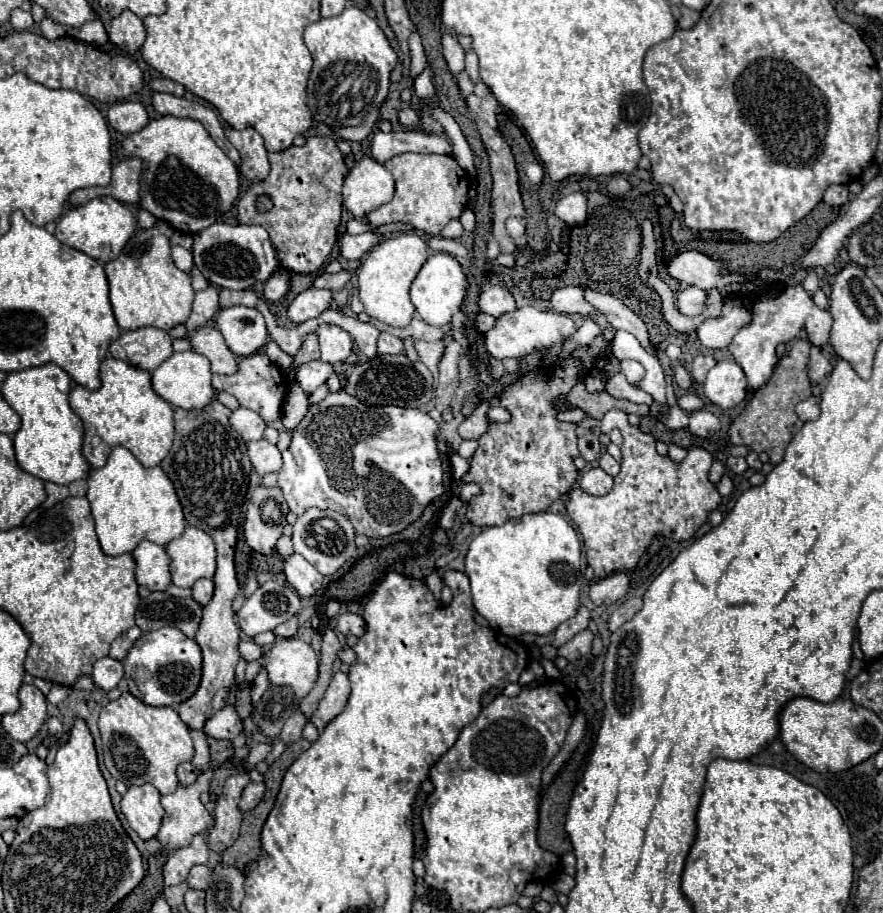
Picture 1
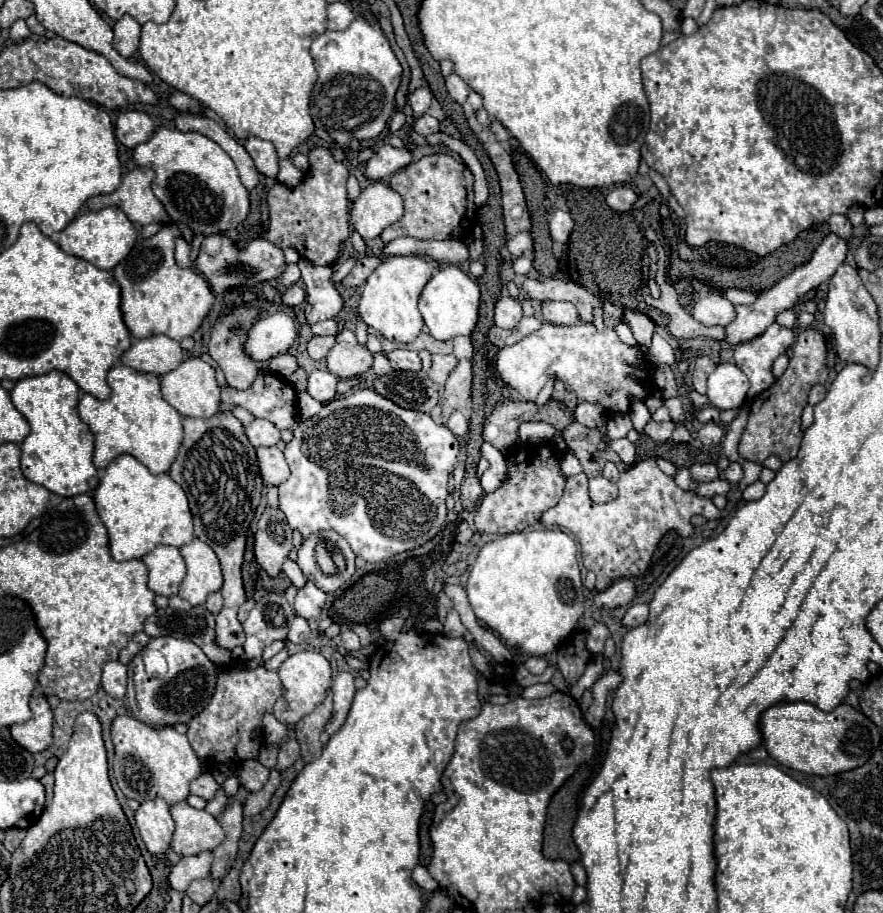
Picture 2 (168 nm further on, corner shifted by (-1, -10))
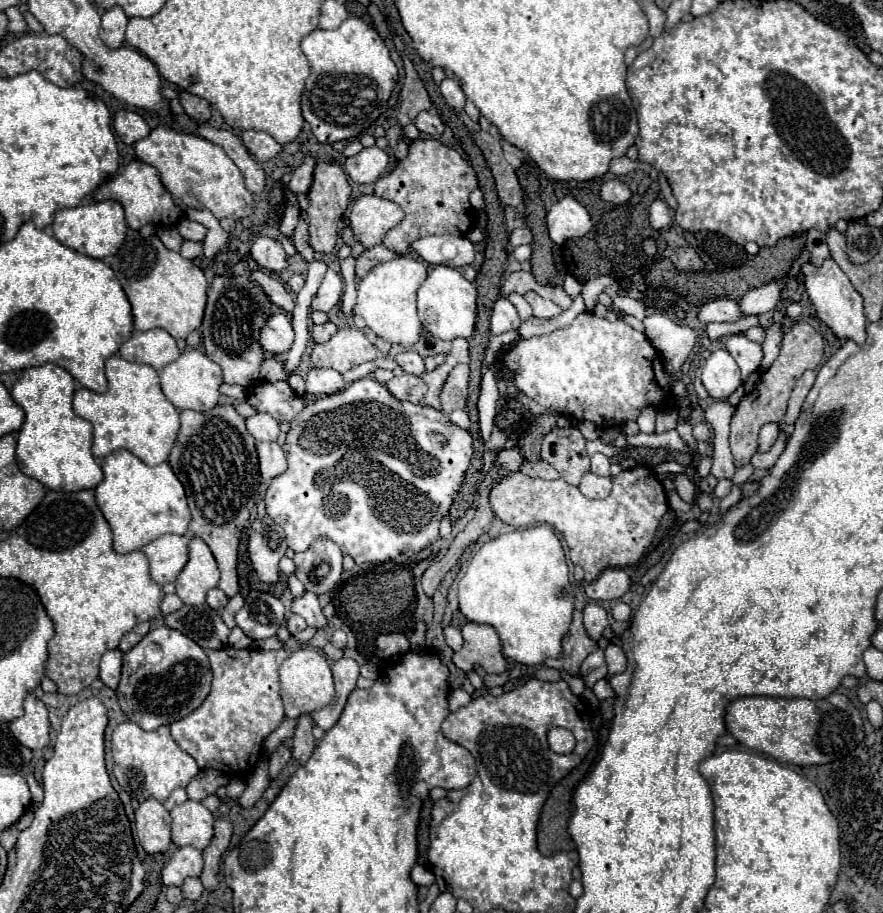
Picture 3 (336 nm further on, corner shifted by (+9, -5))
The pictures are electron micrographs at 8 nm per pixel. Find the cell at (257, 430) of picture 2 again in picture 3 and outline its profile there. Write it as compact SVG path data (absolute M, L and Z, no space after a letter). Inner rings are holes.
M256 413L250 419L246 419L246 429L256 441L276 441L280 433L278 421L268 413Z

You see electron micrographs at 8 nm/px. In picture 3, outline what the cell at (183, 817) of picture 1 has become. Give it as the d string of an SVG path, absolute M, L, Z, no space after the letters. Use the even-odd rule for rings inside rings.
M184 801L170 811L172 817L172 843L176 847L192 845L196 849L208 847L212 839L212 813L198 801Z

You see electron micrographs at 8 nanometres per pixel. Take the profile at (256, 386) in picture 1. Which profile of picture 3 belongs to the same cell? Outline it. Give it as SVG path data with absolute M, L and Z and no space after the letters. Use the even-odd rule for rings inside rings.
M260 381L248 391L246 401L258 413L270 413L276 421L292 421L304 409L304 399L290 389L288 381Z

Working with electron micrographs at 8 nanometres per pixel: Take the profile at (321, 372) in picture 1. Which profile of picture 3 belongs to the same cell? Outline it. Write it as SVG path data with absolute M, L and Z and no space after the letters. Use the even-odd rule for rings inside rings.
M310 369L306 375L306 393L310 397L320 397L320 395L330 395L340 389L344 389L346 383L338 371L332 369Z

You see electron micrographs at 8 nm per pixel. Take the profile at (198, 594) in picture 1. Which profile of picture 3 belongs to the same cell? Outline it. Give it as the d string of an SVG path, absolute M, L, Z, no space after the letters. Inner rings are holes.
M210 589L210 591L206 593L206 603L208 603L212 609L222 609L222 607L228 603L228 599L226 599L226 595L224 595L220 589Z

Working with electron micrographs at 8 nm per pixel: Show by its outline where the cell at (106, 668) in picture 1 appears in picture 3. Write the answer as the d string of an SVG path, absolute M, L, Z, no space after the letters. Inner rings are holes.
M118 649L106 651L100 661L100 679L106 687L116 689L120 683L120 665L122 665L122 653Z

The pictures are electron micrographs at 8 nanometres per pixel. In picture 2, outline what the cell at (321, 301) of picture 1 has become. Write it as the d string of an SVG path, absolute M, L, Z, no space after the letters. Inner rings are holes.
M306 258L298 262L302 270L302 280L306 284L306 320L310 324L318 320L336 318L342 310L344 300L336 286L332 284L332 268L330 266L316 266Z

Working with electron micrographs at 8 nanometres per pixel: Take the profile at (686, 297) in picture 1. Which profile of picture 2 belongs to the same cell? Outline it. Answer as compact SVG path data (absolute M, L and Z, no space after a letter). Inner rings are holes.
M710 292L692 304L692 316L704 326L728 326L736 316L736 308L724 296Z

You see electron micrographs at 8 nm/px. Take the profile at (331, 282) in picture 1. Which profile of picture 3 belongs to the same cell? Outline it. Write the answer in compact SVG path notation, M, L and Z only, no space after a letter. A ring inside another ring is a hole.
M376 245L376 247L366 249L366 251L356 259L356 277L362 279L376 263L388 261L388 259L392 259L392 257L396 257L396 253L390 251L390 249L386 249L384 245Z

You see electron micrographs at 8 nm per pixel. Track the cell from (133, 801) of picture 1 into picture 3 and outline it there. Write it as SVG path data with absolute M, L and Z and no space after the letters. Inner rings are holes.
M146 799L134 811L136 833L146 853L164 853L170 847L170 813L156 799Z

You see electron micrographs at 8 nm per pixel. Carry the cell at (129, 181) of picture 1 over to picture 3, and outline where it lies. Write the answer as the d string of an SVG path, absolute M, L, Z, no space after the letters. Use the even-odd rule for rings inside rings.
M142 161L128 163L120 173L116 173L114 179L100 185L92 197L94 197L94 201L106 201L106 199L118 201L124 207L126 221L132 229L140 229L146 223L154 223L154 225L168 223L168 227L170 227L182 219L182 207L174 205L172 197L168 195L168 191L160 183L158 171L152 165L142 163Z

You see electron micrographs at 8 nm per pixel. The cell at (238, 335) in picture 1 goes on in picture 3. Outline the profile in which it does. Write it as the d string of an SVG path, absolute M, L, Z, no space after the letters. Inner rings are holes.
M272 313L266 325L260 329L260 347L264 347L266 353L280 355L290 349L292 341L294 341L294 331L290 319L284 313Z

